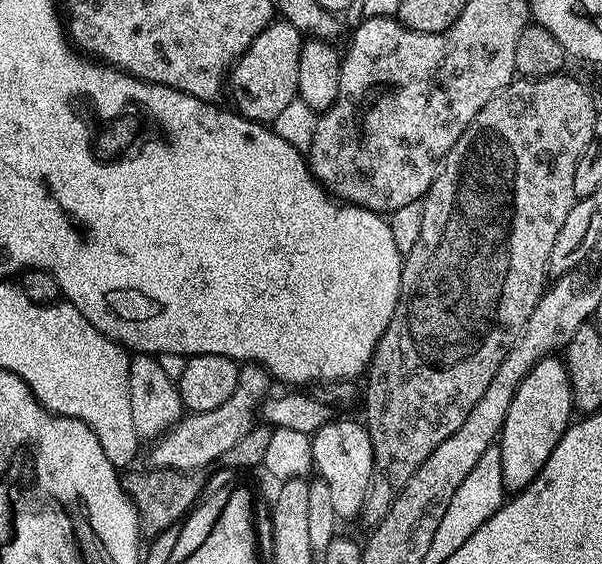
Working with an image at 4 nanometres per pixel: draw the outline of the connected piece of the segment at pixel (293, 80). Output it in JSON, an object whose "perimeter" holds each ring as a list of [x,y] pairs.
{"perimeter":[[[283,21],[268,24],[258,37],[245,49],[243,55],[232,66],[226,80],[226,91],[232,94],[231,106],[237,115],[255,123],[270,125],[290,101],[297,99],[298,57],[305,36],[298,28]]]}

